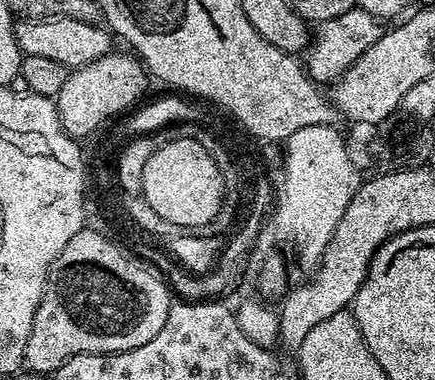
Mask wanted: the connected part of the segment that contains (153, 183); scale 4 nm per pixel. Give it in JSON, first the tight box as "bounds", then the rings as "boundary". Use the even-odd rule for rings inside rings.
{"bounds":[140,141,219,227],"boundary":[[[184,141],[148,159],[144,166],[140,197],[152,211],[160,215],[160,219],[166,219],[170,224],[179,224],[180,227],[199,226],[213,219],[219,187],[216,170],[213,163],[208,163],[205,152],[192,147],[191,141]]]}

